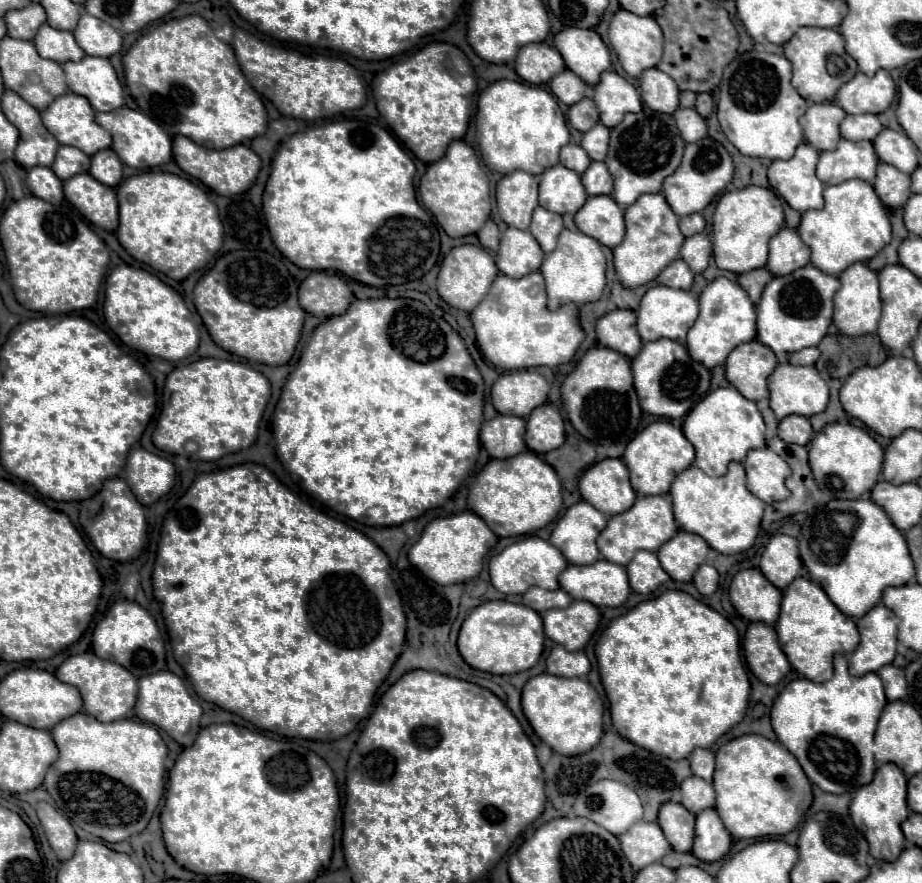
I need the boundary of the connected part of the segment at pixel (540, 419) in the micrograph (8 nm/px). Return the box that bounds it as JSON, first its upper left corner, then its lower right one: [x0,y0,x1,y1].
[525,405,565,455]

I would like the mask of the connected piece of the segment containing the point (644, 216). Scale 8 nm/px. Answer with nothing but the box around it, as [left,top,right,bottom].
[613,193,685,289]

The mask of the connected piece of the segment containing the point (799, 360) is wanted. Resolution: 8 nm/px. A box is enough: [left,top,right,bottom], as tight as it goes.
[789,347,819,365]

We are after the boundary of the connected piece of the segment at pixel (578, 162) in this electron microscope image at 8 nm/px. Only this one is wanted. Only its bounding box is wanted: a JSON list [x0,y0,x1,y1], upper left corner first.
[561,143,591,175]

